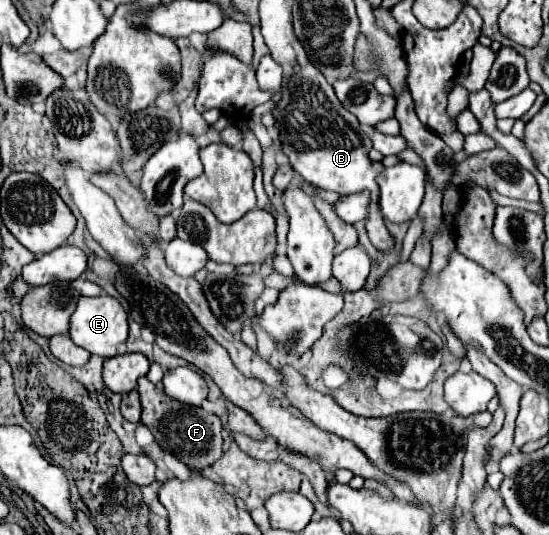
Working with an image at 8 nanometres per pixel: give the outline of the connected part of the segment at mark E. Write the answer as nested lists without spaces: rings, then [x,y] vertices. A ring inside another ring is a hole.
[[[110,295],[80,297],[76,311],[72,313],[72,319],[70,319],[70,339],[78,347],[108,359],[108,357],[116,355],[118,345],[124,343],[126,337],[128,337],[128,315],[122,309],[122,305],[118,303],[118,299],[114,299]]]

